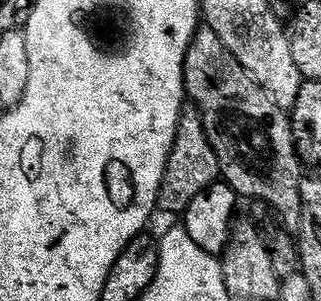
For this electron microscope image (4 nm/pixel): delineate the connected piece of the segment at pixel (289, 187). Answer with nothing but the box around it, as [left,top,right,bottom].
[183,25,301,233]

